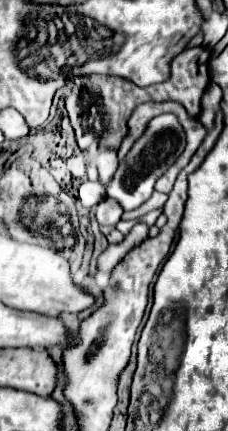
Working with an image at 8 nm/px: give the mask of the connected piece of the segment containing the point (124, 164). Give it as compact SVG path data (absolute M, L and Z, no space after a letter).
M174 114L156 116L148 124L144 136L132 146L126 160L120 162L110 186L106 188L106 196L114 198L122 206L122 210L136 210L150 198L150 194L154 192L154 182L160 178L160 174L164 174L164 170L172 166L172 162L176 162L184 146L186 146L186 136L178 118Z

